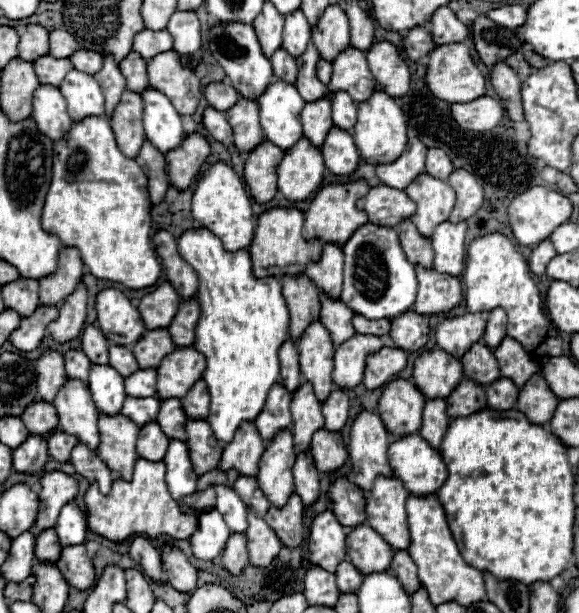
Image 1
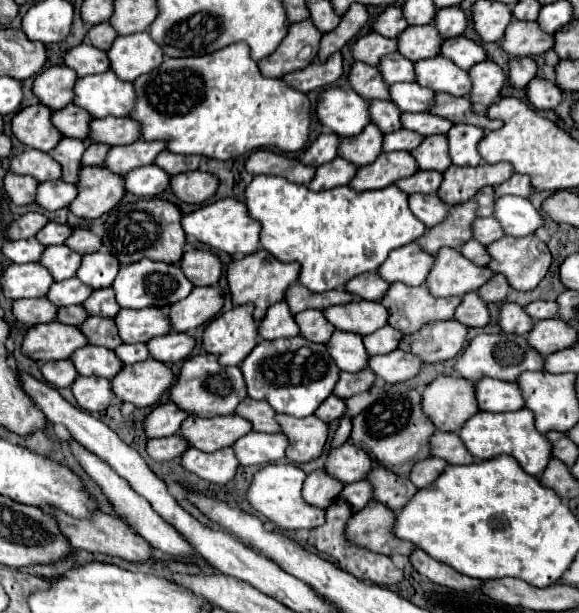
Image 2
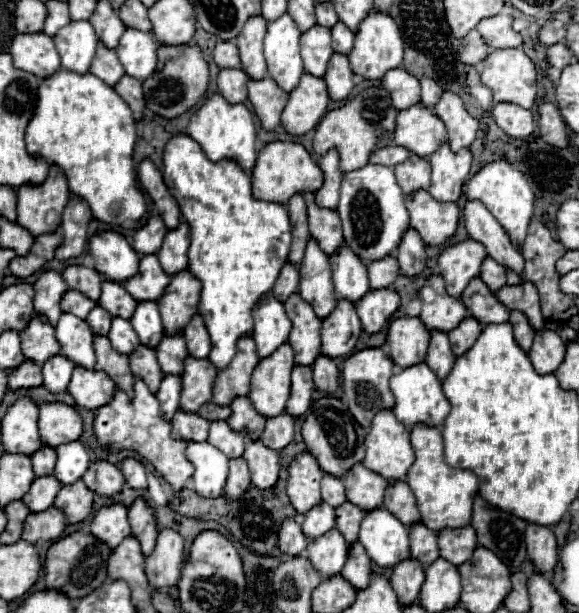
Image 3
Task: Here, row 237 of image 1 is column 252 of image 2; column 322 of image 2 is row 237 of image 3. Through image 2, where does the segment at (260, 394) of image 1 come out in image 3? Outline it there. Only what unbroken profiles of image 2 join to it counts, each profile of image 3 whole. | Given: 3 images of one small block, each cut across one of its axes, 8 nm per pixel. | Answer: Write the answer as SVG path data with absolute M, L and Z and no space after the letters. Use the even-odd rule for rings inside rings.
M184 132L174 134L164 146L162 160L164 182L190 224L188 266L202 282L198 312L212 340L210 362L226 368L236 354L238 338L252 334L252 308L262 294L272 290L288 258L292 242L288 210L278 202L254 200L246 170L232 160L208 160L200 144Z

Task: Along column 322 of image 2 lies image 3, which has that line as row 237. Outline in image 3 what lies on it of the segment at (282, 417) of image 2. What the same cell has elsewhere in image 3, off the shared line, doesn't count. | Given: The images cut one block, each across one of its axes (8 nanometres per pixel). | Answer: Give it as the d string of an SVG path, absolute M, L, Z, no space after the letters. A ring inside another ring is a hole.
M426 190L406 196L406 208L412 228L418 230L424 244L448 244L460 218L456 202L438 202Z

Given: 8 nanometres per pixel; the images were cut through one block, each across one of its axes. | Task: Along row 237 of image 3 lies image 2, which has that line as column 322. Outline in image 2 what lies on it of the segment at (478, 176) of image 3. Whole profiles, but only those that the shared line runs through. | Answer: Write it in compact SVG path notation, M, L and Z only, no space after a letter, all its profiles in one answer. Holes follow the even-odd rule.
M268 464L254 474L252 486L248 490L248 502L254 510L272 520L280 530L300 530L300 528L318 528L324 524L326 512L322 508L310 506L300 490L304 484L304 472L294 464Z

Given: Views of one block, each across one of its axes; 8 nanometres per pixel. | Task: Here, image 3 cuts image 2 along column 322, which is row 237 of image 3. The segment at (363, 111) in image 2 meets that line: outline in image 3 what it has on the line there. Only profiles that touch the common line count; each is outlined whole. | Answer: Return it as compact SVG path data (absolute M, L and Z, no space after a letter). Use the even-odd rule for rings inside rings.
M102 230L94 234L88 250L94 258L94 268L110 280L124 282L138 270L140 256L128 244L128 240L114 230Z

